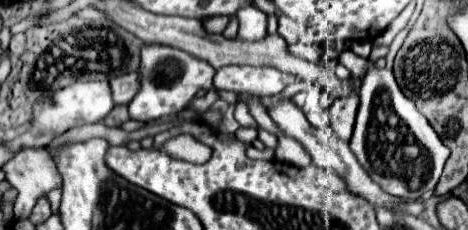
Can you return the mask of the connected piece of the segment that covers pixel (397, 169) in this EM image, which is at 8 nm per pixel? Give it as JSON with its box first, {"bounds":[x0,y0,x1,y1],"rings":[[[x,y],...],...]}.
{"bounds":[349,64,451,200],"rings":[[[373,64],[363,78],[359,98],[361,104],[349,148],[371,180],[391,196],[405,200],[419,198],[427,190],[433,190],[451,152],[431,128],[427,118],[415,108],[413,100],[401,92],[393,72],[387,68],[379,70]]]}

